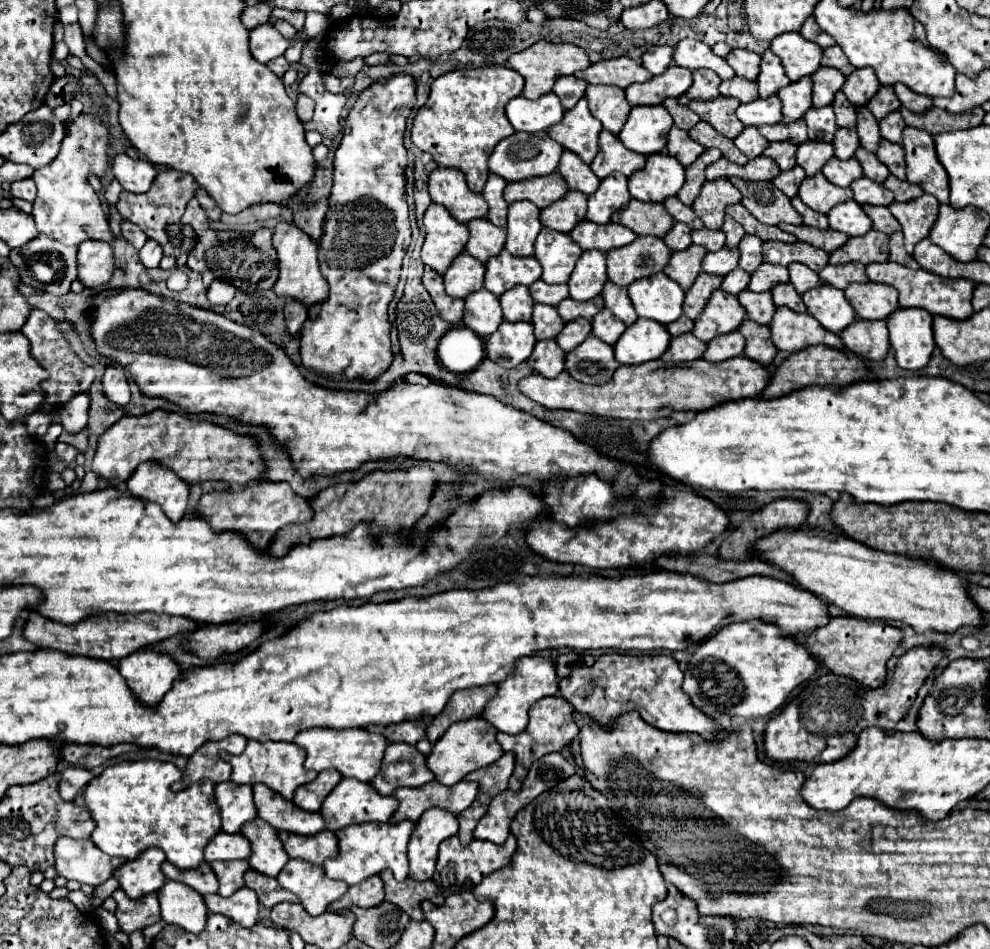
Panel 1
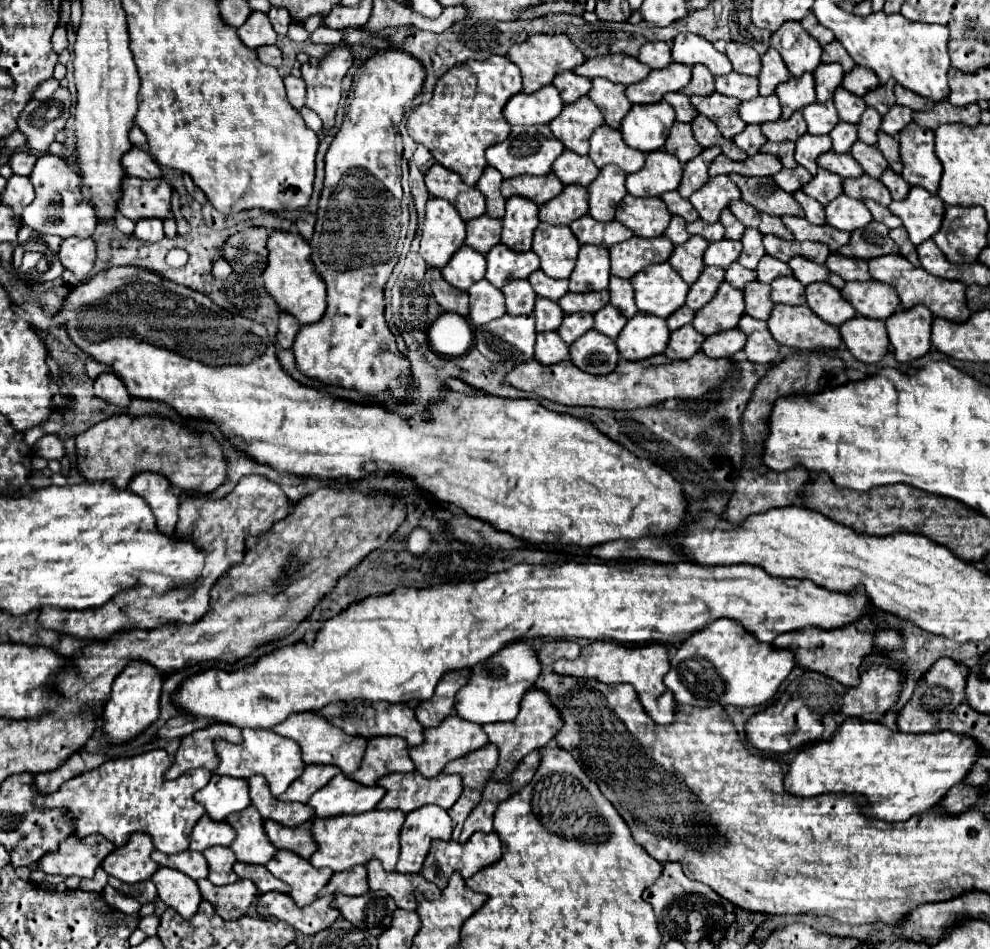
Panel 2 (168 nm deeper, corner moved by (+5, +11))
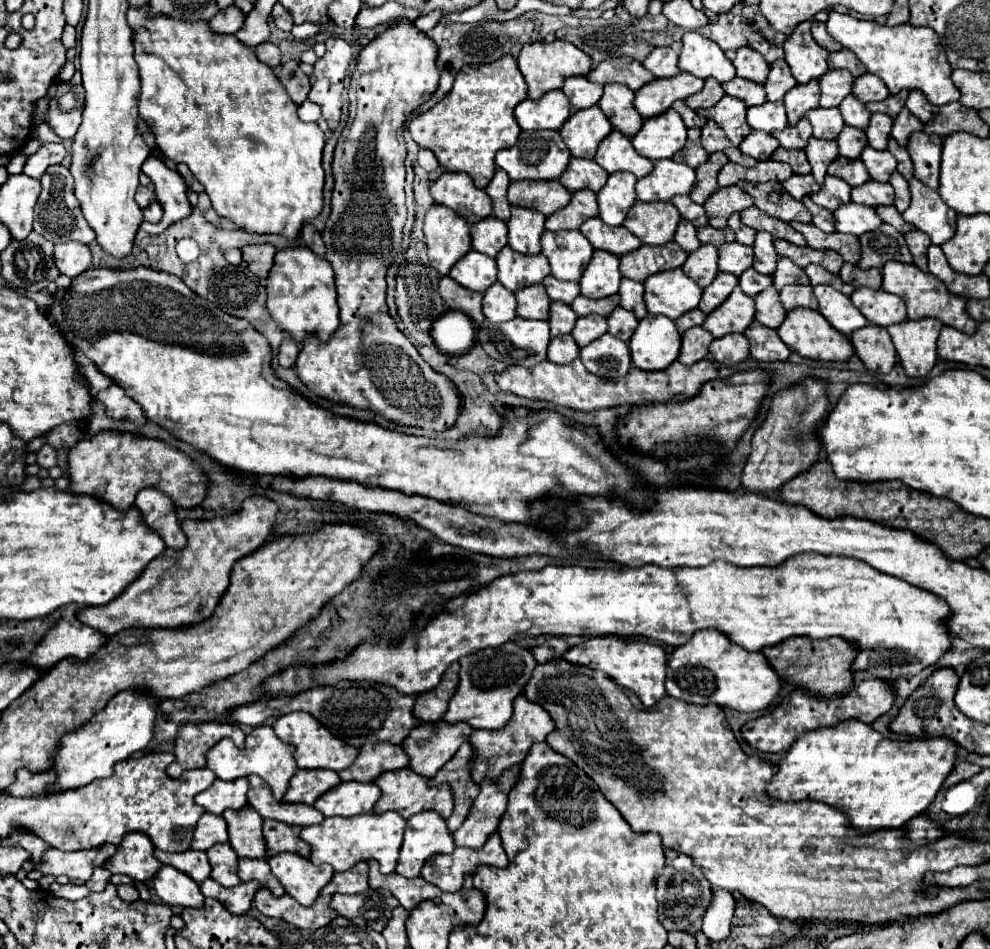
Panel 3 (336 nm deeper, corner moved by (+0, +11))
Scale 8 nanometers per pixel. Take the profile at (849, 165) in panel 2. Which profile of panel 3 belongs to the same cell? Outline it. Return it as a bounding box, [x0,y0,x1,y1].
[828,157,870,187]

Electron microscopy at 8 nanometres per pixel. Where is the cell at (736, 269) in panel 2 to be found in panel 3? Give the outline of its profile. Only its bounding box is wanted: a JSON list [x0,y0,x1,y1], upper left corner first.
[738,267,772,297]

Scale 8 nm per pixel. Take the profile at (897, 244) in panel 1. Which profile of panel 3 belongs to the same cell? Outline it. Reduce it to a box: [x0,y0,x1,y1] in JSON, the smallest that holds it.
[904,231,930,271]

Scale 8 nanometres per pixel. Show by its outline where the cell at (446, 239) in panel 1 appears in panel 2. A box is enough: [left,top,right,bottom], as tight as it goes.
[421,199,465,269]

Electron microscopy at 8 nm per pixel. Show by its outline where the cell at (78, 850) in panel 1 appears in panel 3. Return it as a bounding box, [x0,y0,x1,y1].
[34,843,116,881]

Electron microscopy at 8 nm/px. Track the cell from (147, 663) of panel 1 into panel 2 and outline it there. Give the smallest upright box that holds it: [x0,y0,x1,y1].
[101,661,163,745]

